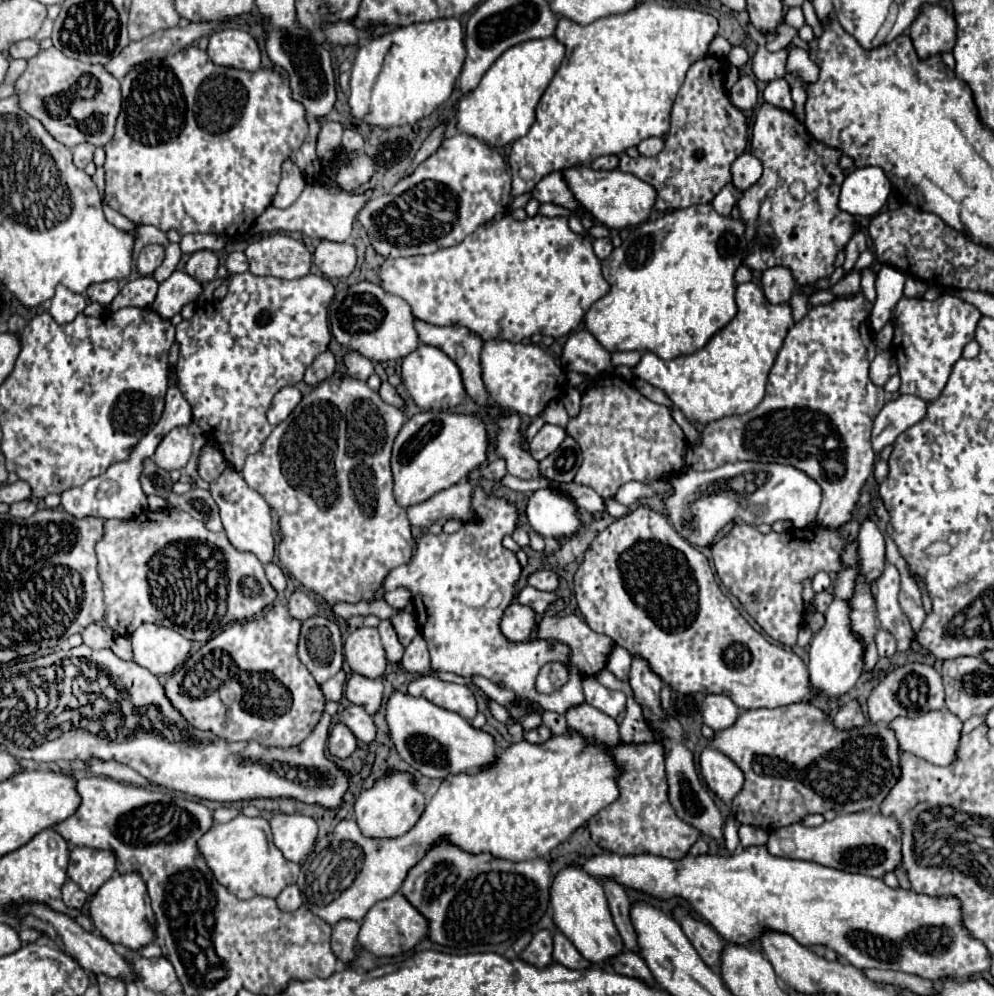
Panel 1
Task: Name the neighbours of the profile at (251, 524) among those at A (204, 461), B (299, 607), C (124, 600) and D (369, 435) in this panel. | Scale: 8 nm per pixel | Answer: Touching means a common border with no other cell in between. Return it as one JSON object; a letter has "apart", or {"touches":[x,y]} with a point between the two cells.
{"A":{"touches":[218,475]},"B":"apart","C":{"touches":[241,550]},"D":{"touches":[259,493]}}

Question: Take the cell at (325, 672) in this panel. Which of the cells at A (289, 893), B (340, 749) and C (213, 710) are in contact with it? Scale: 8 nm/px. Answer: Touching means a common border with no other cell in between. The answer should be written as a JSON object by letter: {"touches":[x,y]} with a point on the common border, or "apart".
{"A":"apart","B":"apart","C":{"touches":[300,659]}}

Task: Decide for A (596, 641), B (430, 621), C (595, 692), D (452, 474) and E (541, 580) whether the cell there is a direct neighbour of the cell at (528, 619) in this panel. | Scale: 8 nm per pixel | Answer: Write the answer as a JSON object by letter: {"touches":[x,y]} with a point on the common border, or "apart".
{"A":{"touches":[536,626]},"B":{"touches":[504,635]},"C":"apart","D":"apart","E":"apart"}

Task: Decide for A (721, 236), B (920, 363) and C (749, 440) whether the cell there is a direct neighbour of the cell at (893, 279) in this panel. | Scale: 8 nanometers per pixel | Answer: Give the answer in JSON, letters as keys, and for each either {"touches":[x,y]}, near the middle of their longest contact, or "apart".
{"A":"apart","B":{"touches":[895,307]},"C":{"touches":[869,322]}}

